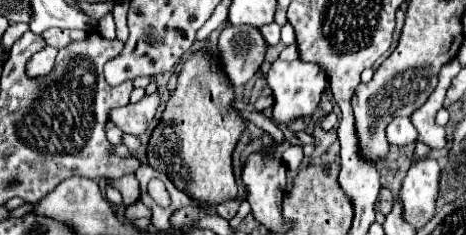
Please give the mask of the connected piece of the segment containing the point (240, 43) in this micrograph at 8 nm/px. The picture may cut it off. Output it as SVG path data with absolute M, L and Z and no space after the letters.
M231 25L219 37L219 59L225 75L235 87L243 87L265 59L265 41L255 27Z

